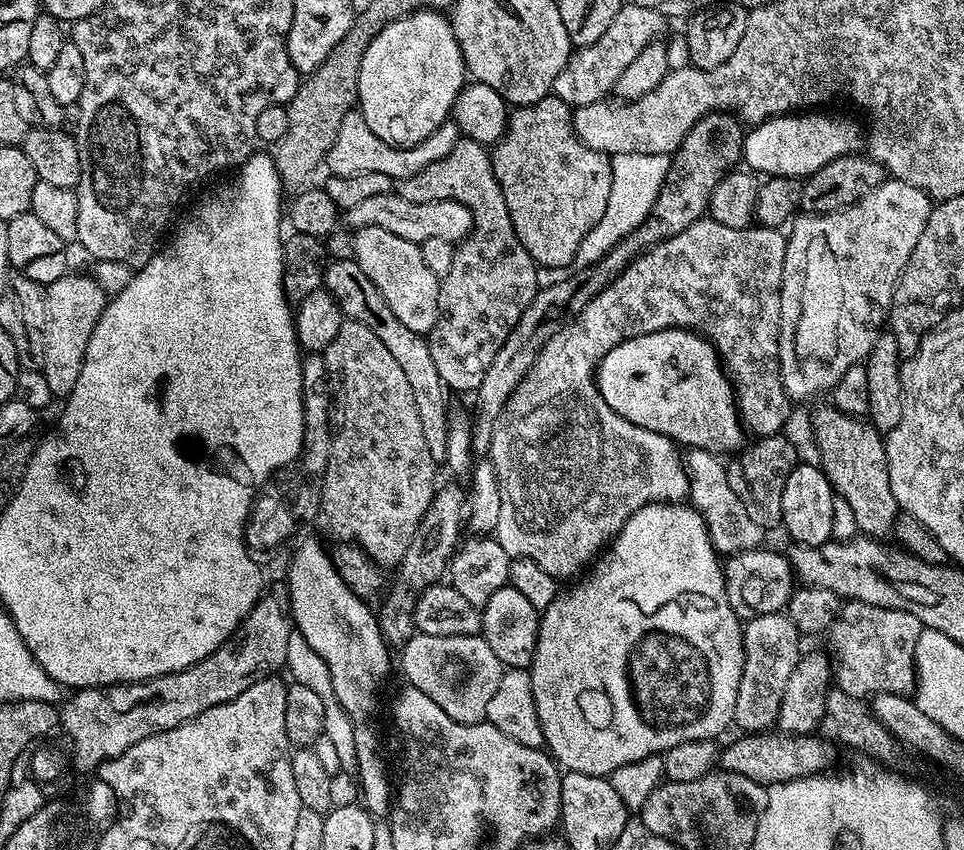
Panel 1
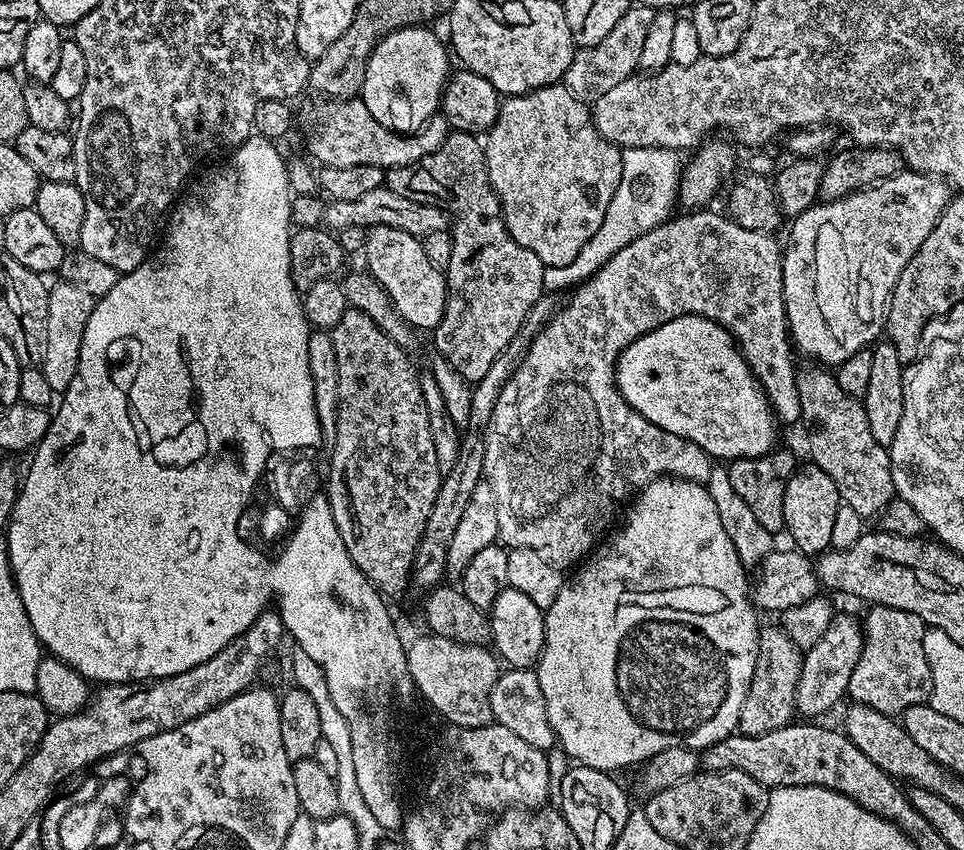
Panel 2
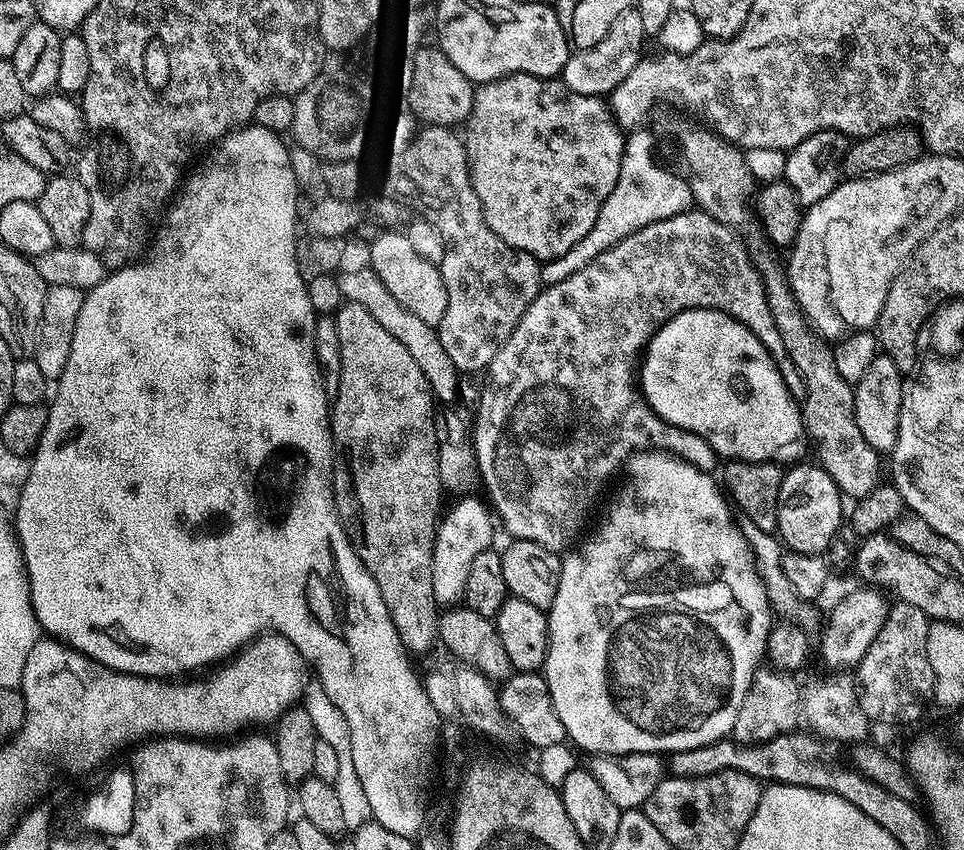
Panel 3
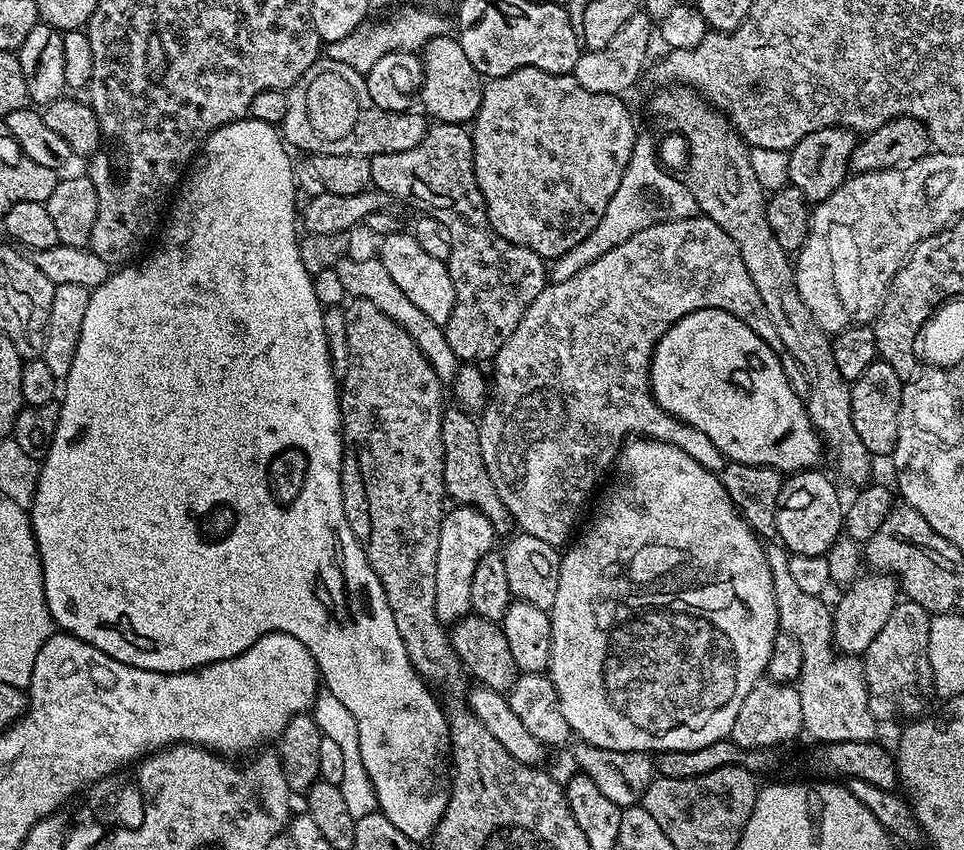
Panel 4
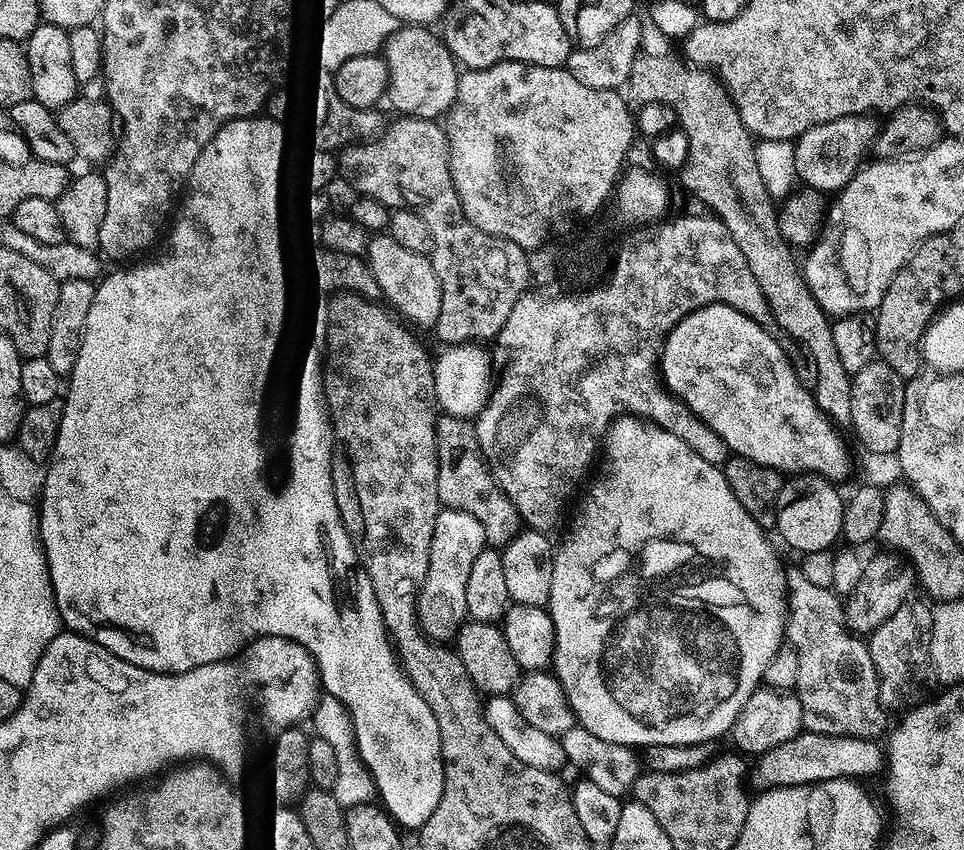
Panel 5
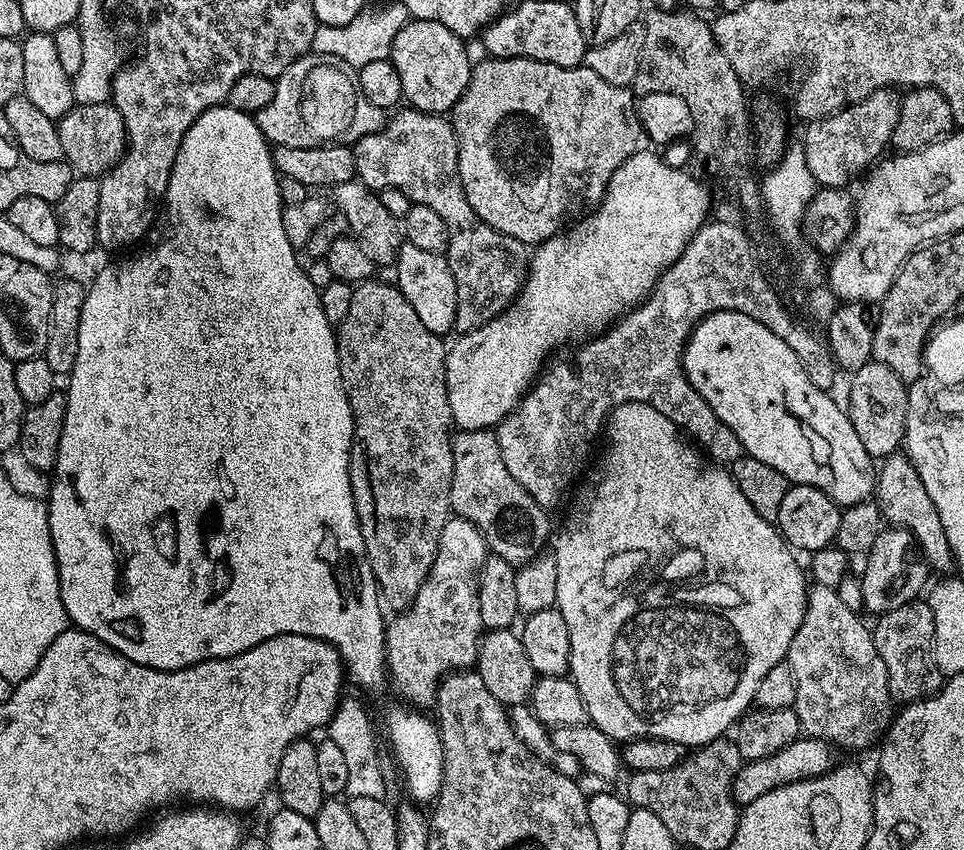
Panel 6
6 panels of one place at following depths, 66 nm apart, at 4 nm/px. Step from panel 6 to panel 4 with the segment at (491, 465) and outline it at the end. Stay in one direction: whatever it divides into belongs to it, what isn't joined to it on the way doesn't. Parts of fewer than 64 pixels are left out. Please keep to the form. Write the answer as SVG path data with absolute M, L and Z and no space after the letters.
M452 406L452 409L445 411L440 417L440 437L444 447L444 490L449 501L466 508L476 508L482 513L497 533L504 532L510 528L510 517L502 498L498 498L498 490L494 490L494 482L484 465L482 450L480 449L480 430L475 419L471 420L467 411Z

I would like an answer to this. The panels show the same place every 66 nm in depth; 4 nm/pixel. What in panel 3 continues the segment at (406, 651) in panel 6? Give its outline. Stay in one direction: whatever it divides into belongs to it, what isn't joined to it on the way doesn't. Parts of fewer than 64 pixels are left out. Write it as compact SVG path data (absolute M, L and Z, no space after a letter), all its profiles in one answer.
M468 496L458 501L452 513L449 516L447 513L439 521L436 548L432 552L432 593L436 595L437 605L452 606L463 597L466 578L470 575L470 565L474 563L474 558L493 547L494 516L489 505L481 500Z

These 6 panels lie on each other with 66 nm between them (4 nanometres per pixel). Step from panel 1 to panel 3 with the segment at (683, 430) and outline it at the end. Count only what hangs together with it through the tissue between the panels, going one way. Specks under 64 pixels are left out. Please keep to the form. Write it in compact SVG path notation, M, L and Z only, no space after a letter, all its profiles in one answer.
M715 306L686 310L655 332L638 364L638 389L654 415L698 434L725 461L792 462L804 448L806 433L804 419L800 417L801 405L792 402L776 361L751 329Z

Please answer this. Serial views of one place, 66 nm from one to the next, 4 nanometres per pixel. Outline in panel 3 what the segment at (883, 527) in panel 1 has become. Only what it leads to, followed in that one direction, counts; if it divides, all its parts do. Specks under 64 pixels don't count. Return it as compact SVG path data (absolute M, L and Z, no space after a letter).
M772 264L768 269L766 267L763 269L762 275L765 280L765 292L770 312L774 314L778 334L782 334L782 346L786 346L786 354L790 354L790 362L794 362L794 366L798 366L798 374L802 374L804 391L800 417L804 419L807 439L810 444L812 439L812 444L816 447L817 457L815 456L815 459L820 467L826 470L826 474L830 474L830 478L834 478L834 482L840 487L841 493L845 497L853 496L852 500L857 502L864 496L870 495L881 483L880 460L882 460L882 456L870 446L870 442L866 442L866 438L862 438L862 430L858 430L858 422L854 422L853 385L848 384L846 378L842 378L842 374L838 374L835 351L831 347L828 349L828 342L813 331L807 317L801 312L792 294L792 288L788 285L785 269L781 265L779 268L778 265Z

